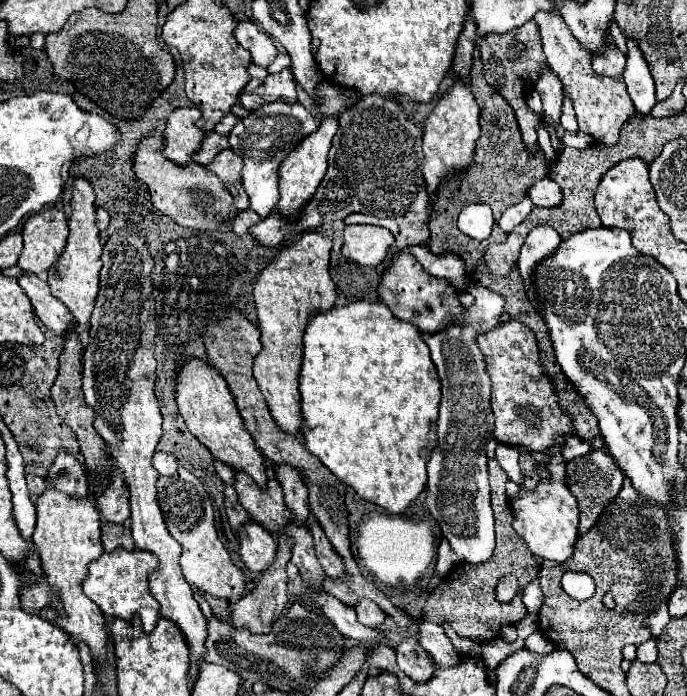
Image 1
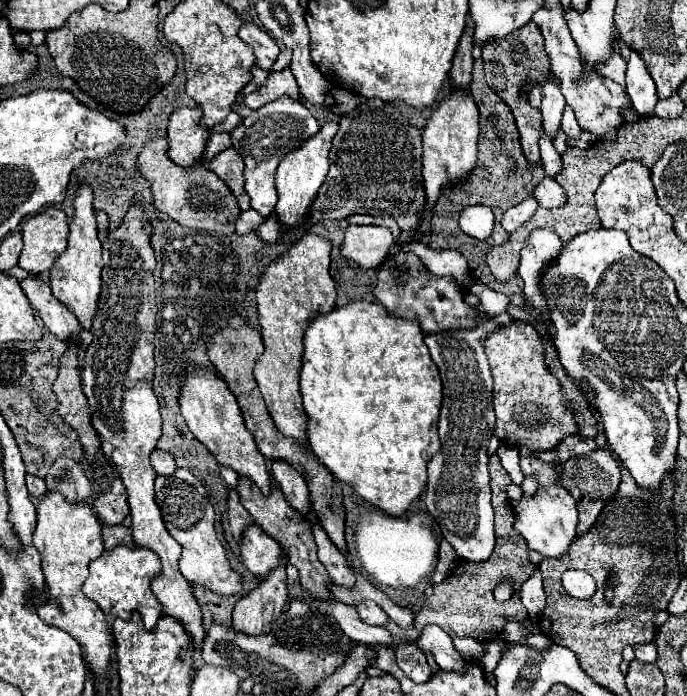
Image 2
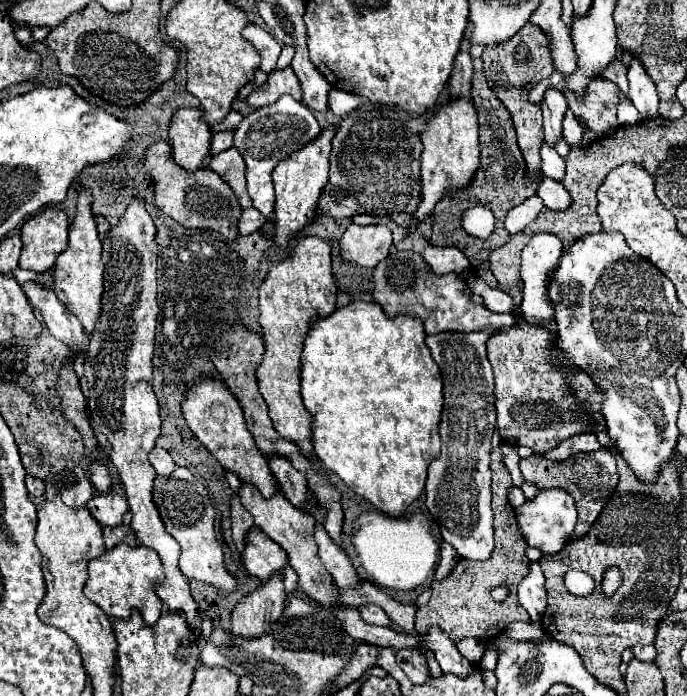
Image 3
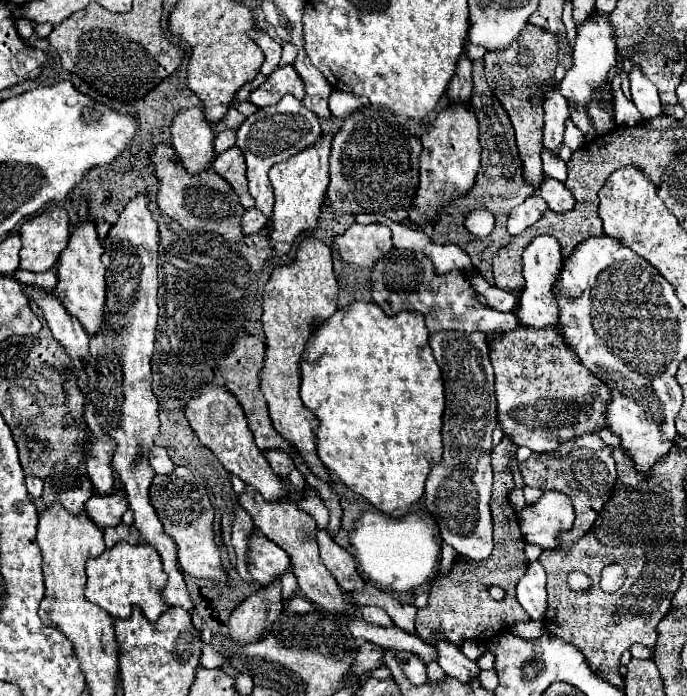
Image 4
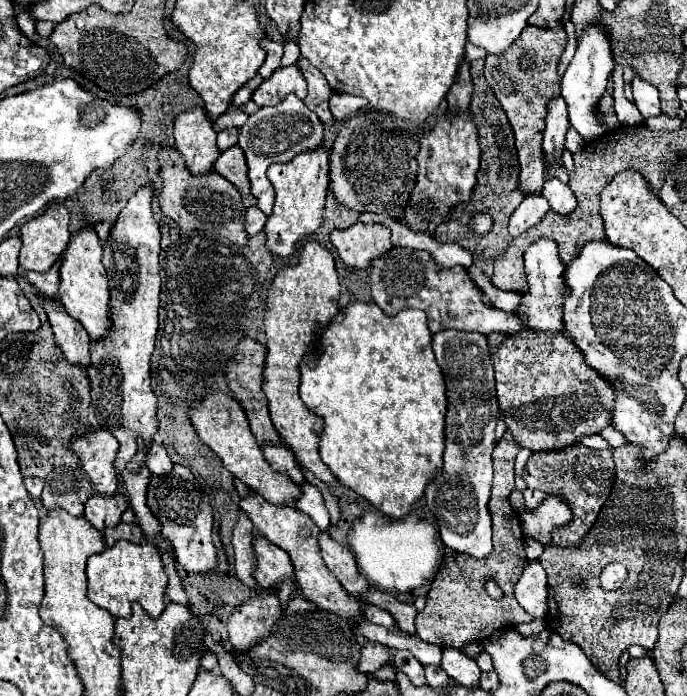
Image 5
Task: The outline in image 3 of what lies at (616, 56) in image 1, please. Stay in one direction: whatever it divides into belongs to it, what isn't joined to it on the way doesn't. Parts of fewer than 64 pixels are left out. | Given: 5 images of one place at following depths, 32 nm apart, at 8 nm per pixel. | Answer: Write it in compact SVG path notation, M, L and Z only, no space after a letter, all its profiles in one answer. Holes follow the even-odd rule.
M618 58L618 60L614 60L614 64L612 66L608 66L604 72L602 72L602 76L604 78L608 78L608 80L612 80L612 82L616 82L620 88L622 88L622 92L626 94L628 92L628 80L626 80L626 66L624 66L624 62Z

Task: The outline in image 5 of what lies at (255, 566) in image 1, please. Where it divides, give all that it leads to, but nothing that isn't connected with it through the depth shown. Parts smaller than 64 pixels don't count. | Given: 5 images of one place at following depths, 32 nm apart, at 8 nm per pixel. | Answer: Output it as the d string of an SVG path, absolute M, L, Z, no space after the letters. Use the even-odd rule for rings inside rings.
M256 536L252 540L252 548L254 548L254 556L256 556L254 578L262 588L274 588L274 586L282 584L284 578L294 576L290 556L282 548L278 548L270 540L266 540L264 536Z

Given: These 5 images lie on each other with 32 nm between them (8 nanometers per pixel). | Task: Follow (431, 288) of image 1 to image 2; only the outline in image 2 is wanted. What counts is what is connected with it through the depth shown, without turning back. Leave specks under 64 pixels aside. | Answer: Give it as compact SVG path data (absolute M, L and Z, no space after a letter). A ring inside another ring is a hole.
M392 252L388 260L378 270L378 284L374 290L378 302L386 306L390 316L416 320L426 334L446 332L452 328L470 328L472 324L480 324L482 320L474 316L474 308L464 302L462 288L454 282L454 278L438 278L432 276L420 258L414 252Z

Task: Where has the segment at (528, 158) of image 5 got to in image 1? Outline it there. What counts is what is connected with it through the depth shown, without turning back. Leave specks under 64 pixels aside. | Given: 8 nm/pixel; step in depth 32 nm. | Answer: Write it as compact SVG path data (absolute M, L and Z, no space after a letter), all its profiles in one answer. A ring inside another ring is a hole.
M528 20L526 24L514 28L506 34L486 34L482 40L478 40L478 50L480 50L480 58L484 64L484 76L486 76L488 84L492 88L496 88L496 92L500 92L510 102L510 106L516 112L524 144L528 146L530 152L536 152L536 138L538 138L536 126L540 124L540 118L526 106L528 88L534 84L534 76L540 72L542 64L546 62L536 22Z

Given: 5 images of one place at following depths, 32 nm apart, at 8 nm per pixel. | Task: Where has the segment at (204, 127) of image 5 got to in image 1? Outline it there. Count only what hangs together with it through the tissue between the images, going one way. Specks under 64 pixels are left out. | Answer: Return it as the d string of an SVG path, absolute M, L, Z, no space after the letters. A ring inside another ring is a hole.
M176 108L166 122L164 130L164 148L162 154L176 162L176 164L188 164L188 156L196 152L200 146L200 140L204 138L204 132L196 128L196 120L200 118L198 108Z

